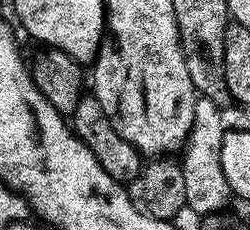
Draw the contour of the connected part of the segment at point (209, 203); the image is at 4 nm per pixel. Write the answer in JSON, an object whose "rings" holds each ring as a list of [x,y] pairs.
{"rings":[[[198,97],[191,132],[181,154],[181,171],[186,181],[186,207],[197,214],[213,214],[231,200],[230,185],[223,173],[219,153],[227,129],[216,102],[212,97]]]}

